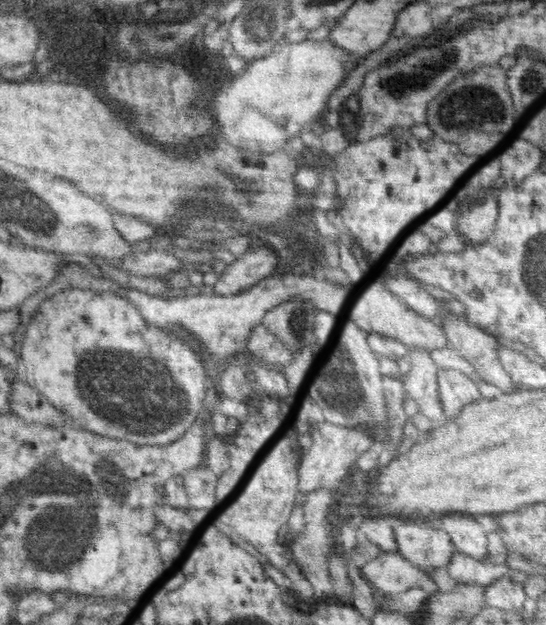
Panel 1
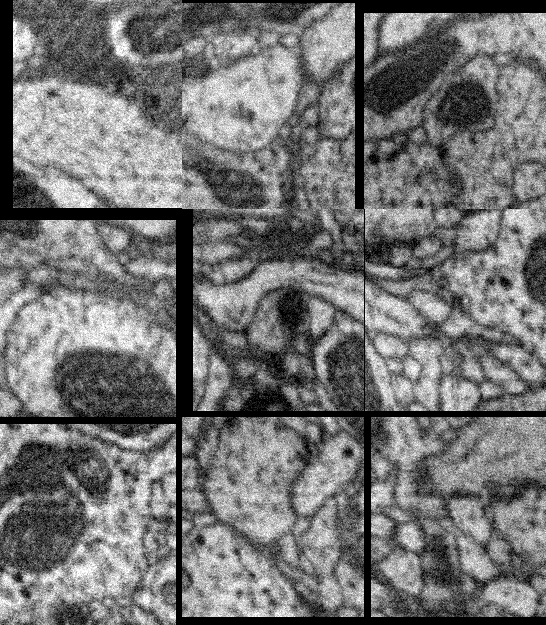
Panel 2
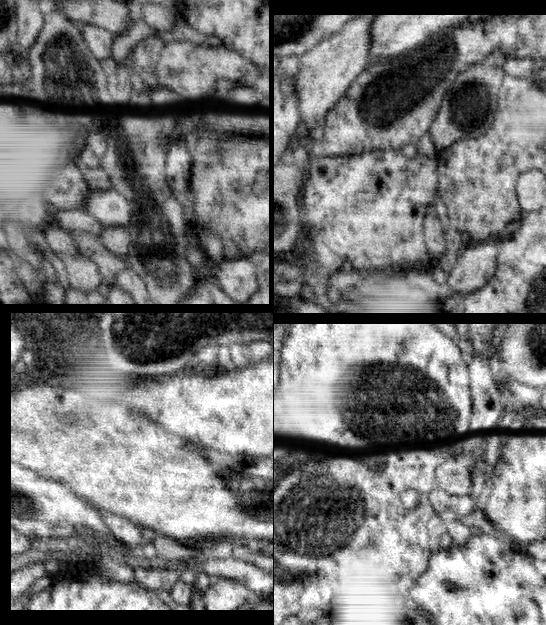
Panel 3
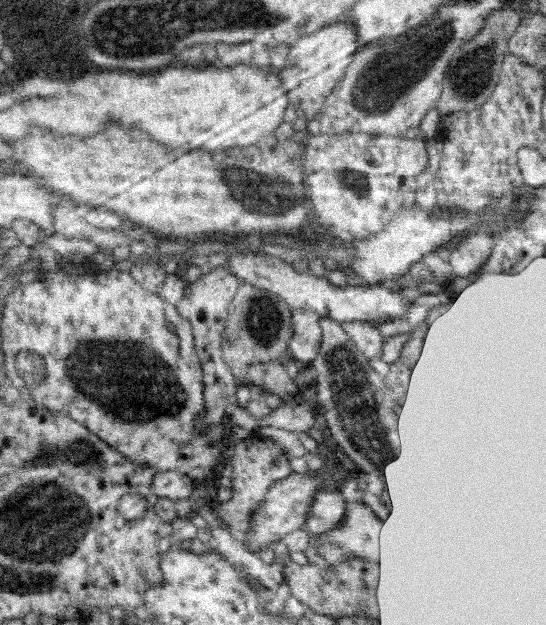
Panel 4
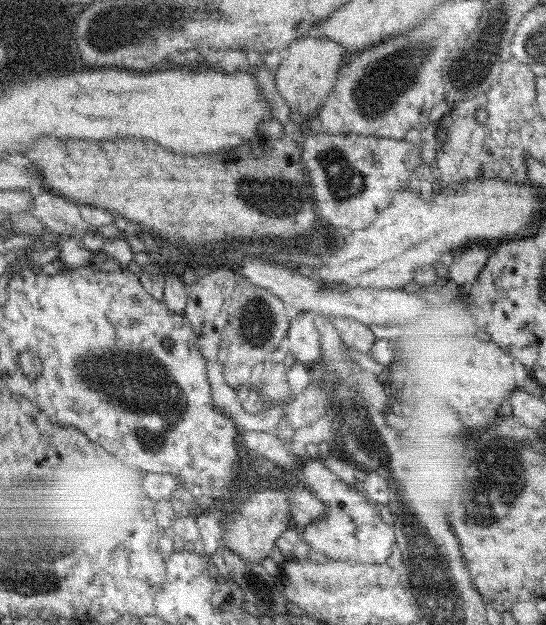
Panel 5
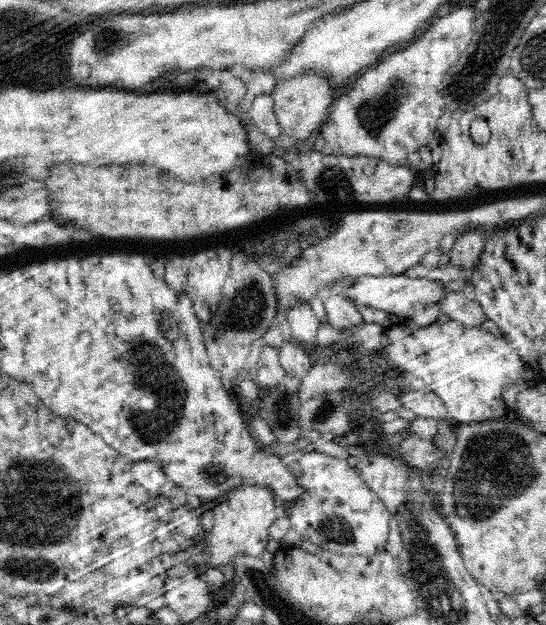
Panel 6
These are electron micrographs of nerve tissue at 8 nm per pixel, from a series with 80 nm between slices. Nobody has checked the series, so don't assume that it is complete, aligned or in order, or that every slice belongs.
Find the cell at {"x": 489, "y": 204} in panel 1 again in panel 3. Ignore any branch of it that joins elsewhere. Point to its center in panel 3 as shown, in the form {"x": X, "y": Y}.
{"x": 475, "y": 266}

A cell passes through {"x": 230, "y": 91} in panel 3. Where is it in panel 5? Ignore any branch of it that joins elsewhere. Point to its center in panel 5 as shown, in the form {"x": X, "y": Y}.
{"x": 531, "y": 411}

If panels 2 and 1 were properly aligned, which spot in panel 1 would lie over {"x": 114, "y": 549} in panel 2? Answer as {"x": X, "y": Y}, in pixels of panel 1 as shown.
{"x": 132, "y": 552}

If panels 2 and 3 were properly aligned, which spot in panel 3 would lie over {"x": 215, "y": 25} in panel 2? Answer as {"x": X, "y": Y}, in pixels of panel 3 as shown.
{"x": 234, "y": 326}

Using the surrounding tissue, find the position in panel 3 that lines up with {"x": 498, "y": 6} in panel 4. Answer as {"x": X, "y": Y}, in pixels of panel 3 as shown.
{"x": 498, "y": 28}

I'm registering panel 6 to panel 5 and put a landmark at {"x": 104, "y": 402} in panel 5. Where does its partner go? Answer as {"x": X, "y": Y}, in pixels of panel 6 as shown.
{"x": 103, "y": 383}

